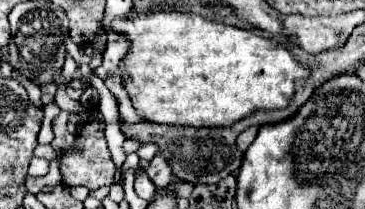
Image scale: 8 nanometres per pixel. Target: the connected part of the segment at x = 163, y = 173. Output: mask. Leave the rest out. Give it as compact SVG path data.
M159 152L155 154L155 158L151 160L149 168L145 168L147 176L153 180L153 184L157 188L165 188L165 184L169 184L171 180L171 166L167 164L167 160L163 160L163 156L159 156Z

